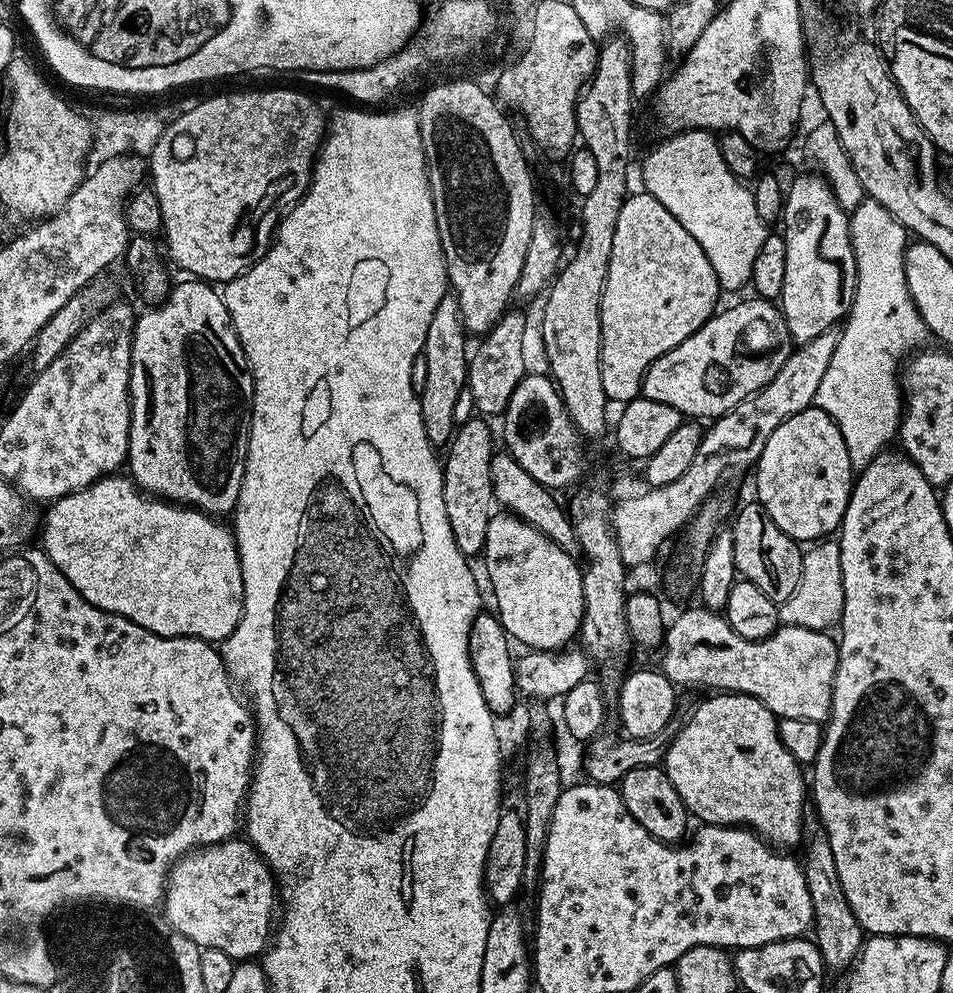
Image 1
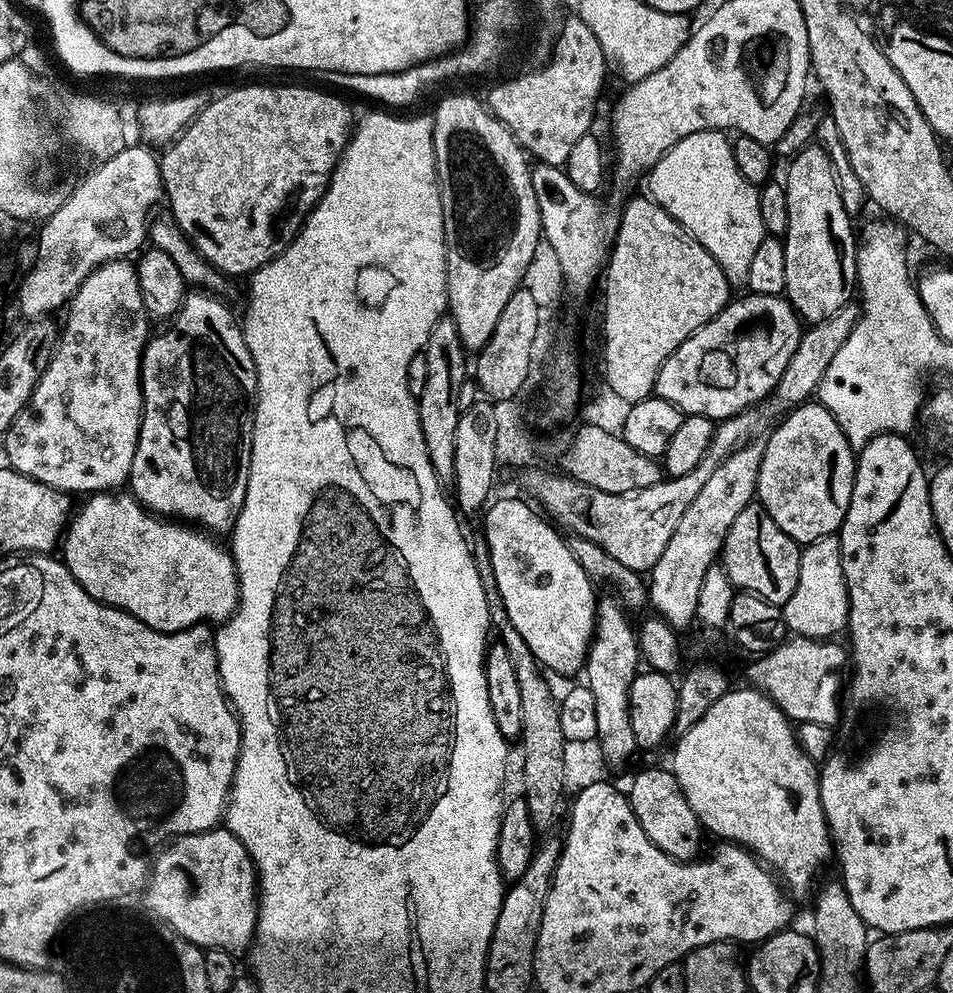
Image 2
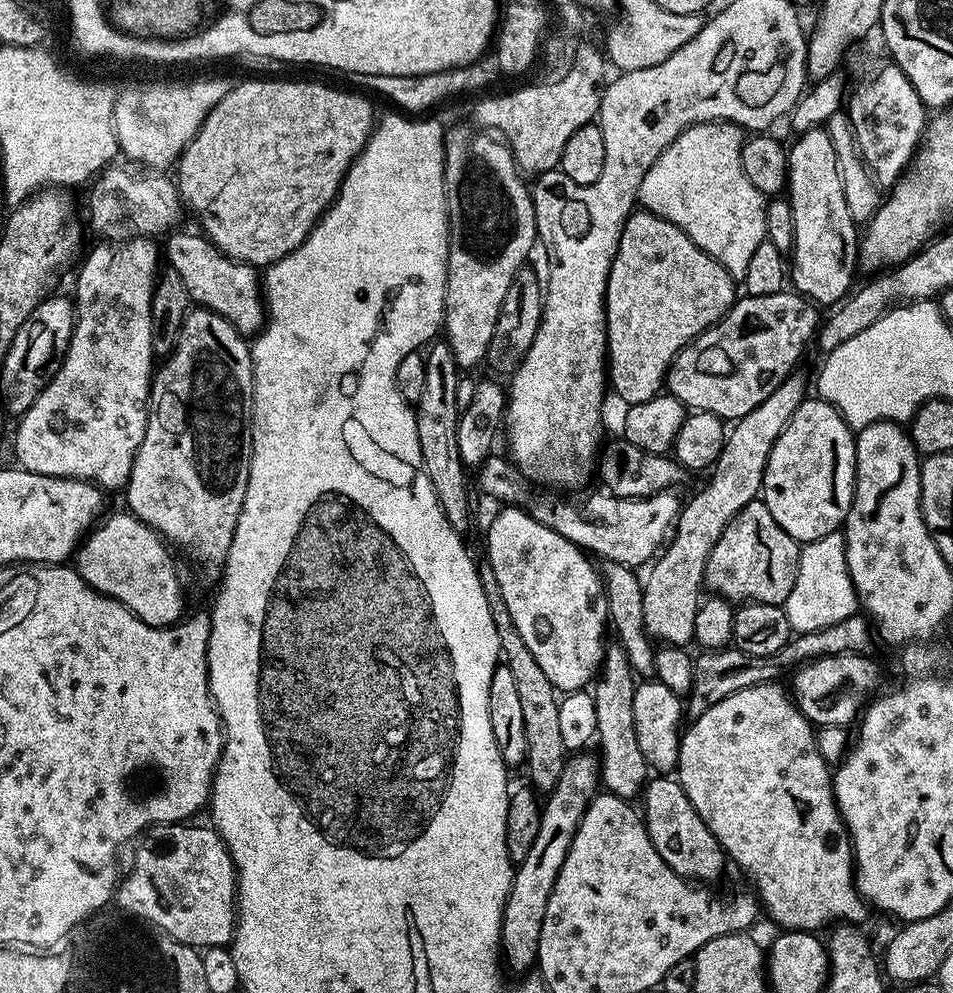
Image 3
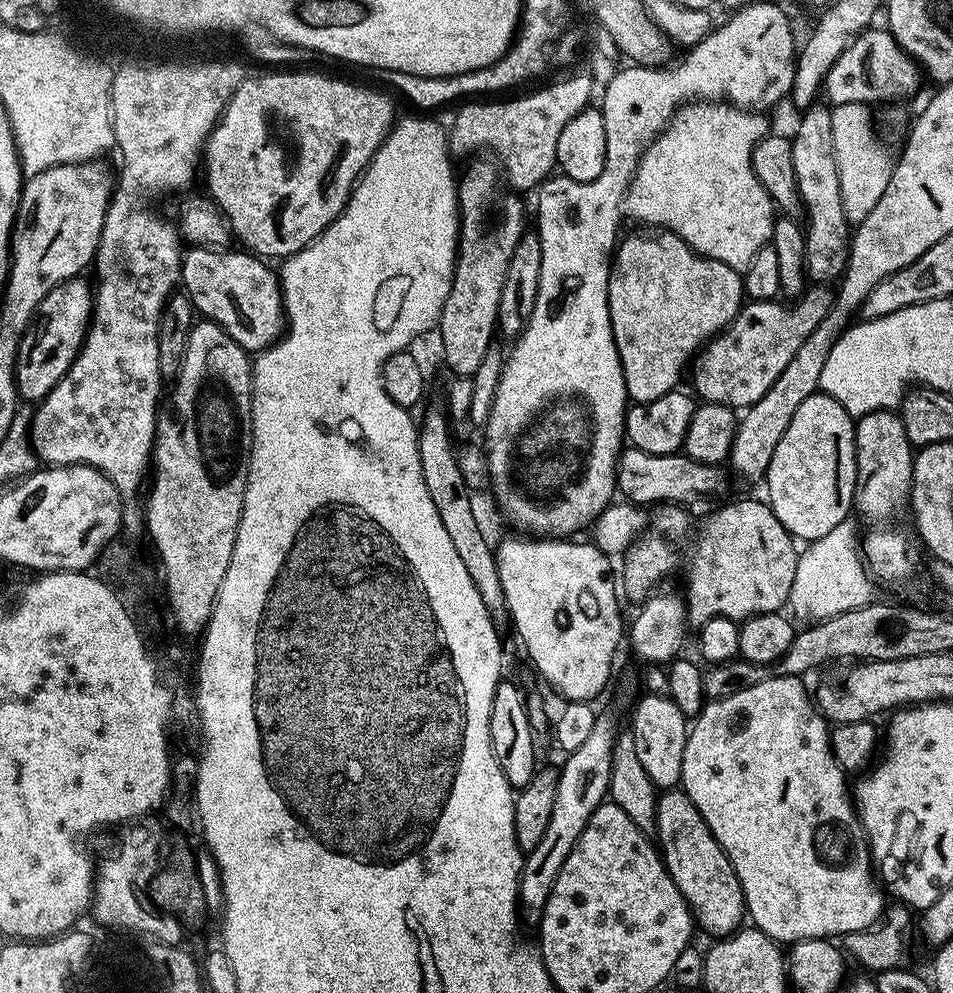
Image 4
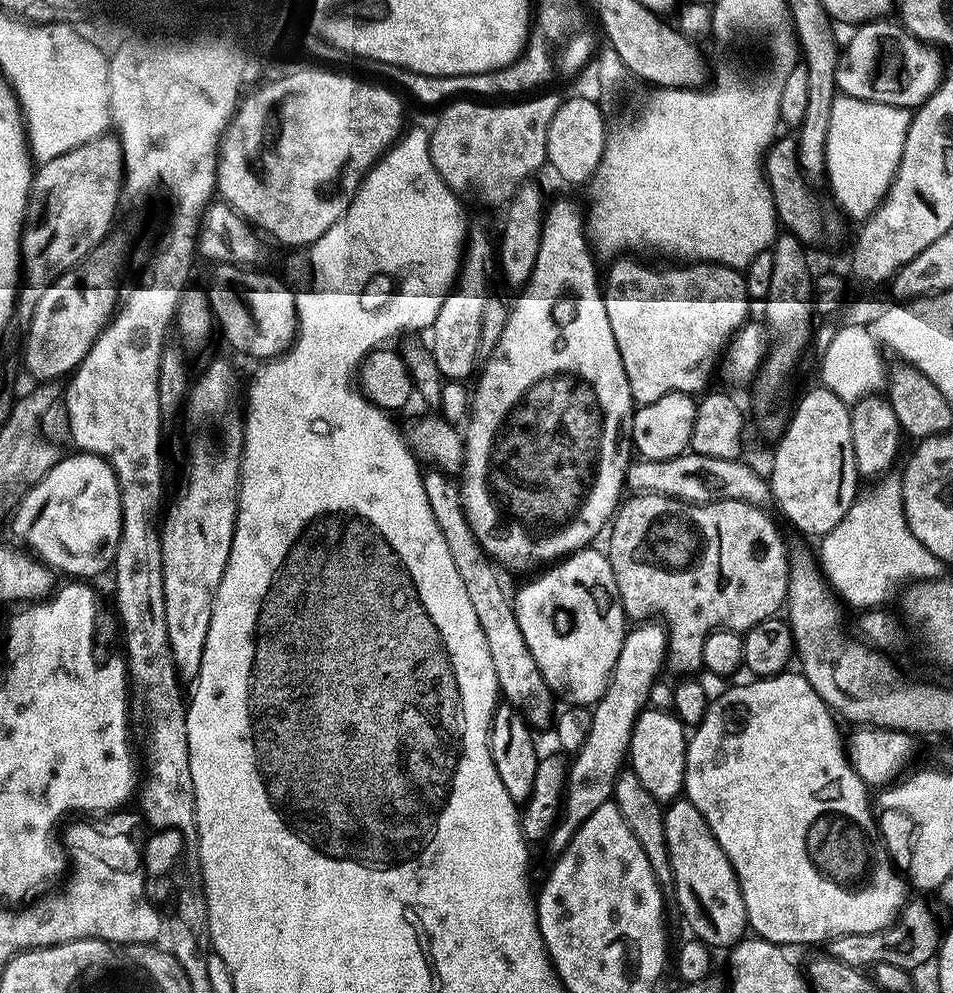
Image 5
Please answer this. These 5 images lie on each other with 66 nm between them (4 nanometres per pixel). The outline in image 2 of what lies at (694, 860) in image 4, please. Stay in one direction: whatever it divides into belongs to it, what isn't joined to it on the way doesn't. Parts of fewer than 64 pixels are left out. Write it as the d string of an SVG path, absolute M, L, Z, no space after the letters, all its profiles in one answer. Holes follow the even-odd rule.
M667 767L642 769L626 788L626 795L642 830L646 830L646 838L650 838L654 846L676 860L695 860L701 855L700 843L706 839L706 833L694 810L690 810L690 802L686 802L671 770Z

